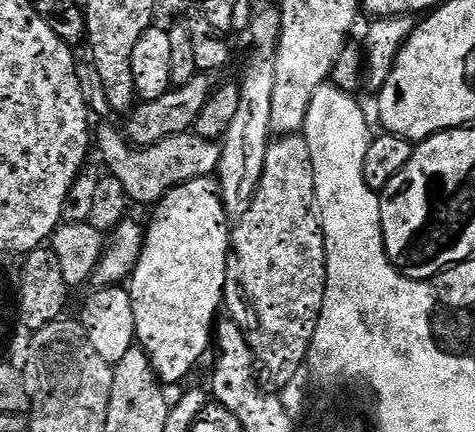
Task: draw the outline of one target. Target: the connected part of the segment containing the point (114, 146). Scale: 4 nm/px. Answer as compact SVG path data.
M103 125L100 129L98 126L97 153L98 149L104 163L107 164L106 172L121 179L121 184L125 186L125 191L136 206L154 206L162 202L165 194L186 181L212 176L219 168L221 154L220 146L216 142L205 139L194 131L175 133L152 145L140 147L129 140L120 126L118 129L115 125Z

